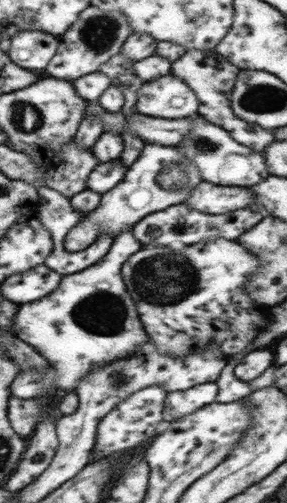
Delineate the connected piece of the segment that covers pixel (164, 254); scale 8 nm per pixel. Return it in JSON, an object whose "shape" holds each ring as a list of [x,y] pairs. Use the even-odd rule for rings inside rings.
{"shape":[[[213,239],[183,249],[144,247],[129,257],[121,273],[139,319],[161,355],[185,357],[212,341],[223,353],[231,355],[245,349],[265,323],[265,319],[255,319],[251,325],[249,307],[255,311],[265,309],[249,301],[249,294],[244,291],[244,283],[257,267],[257,259],[235,241]]]}

